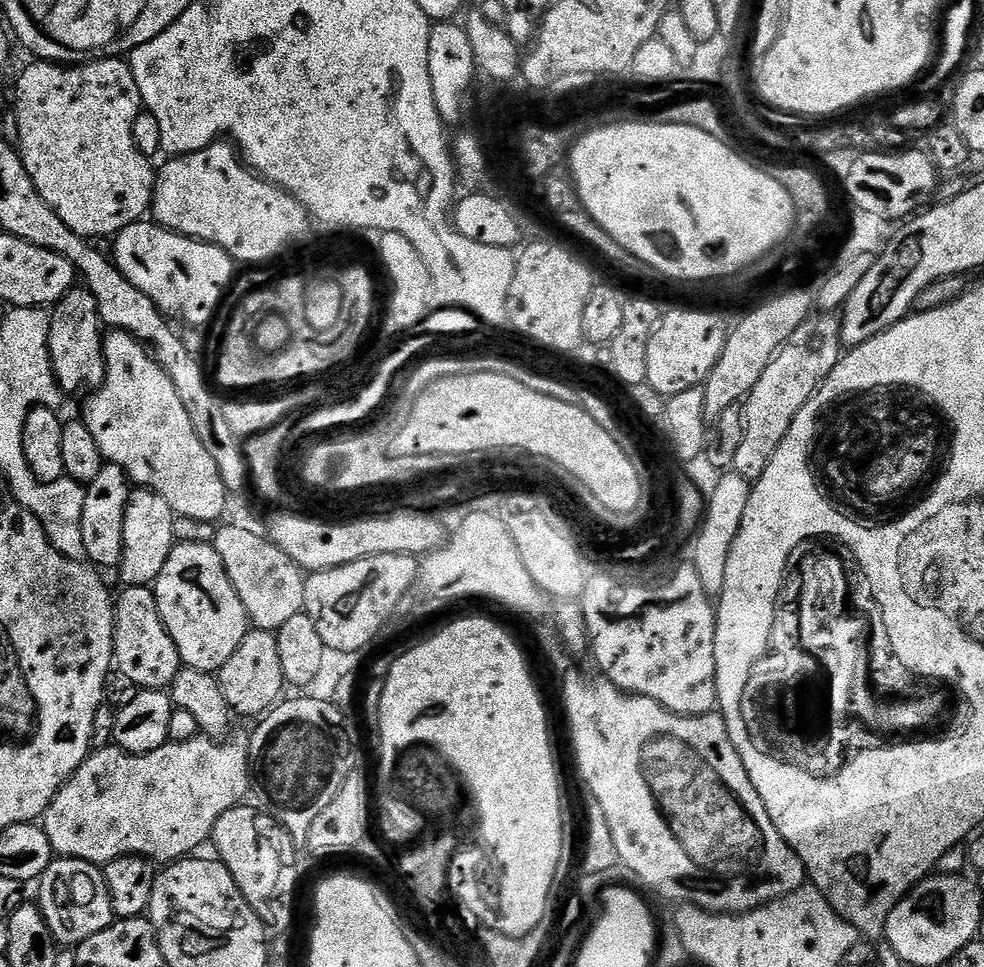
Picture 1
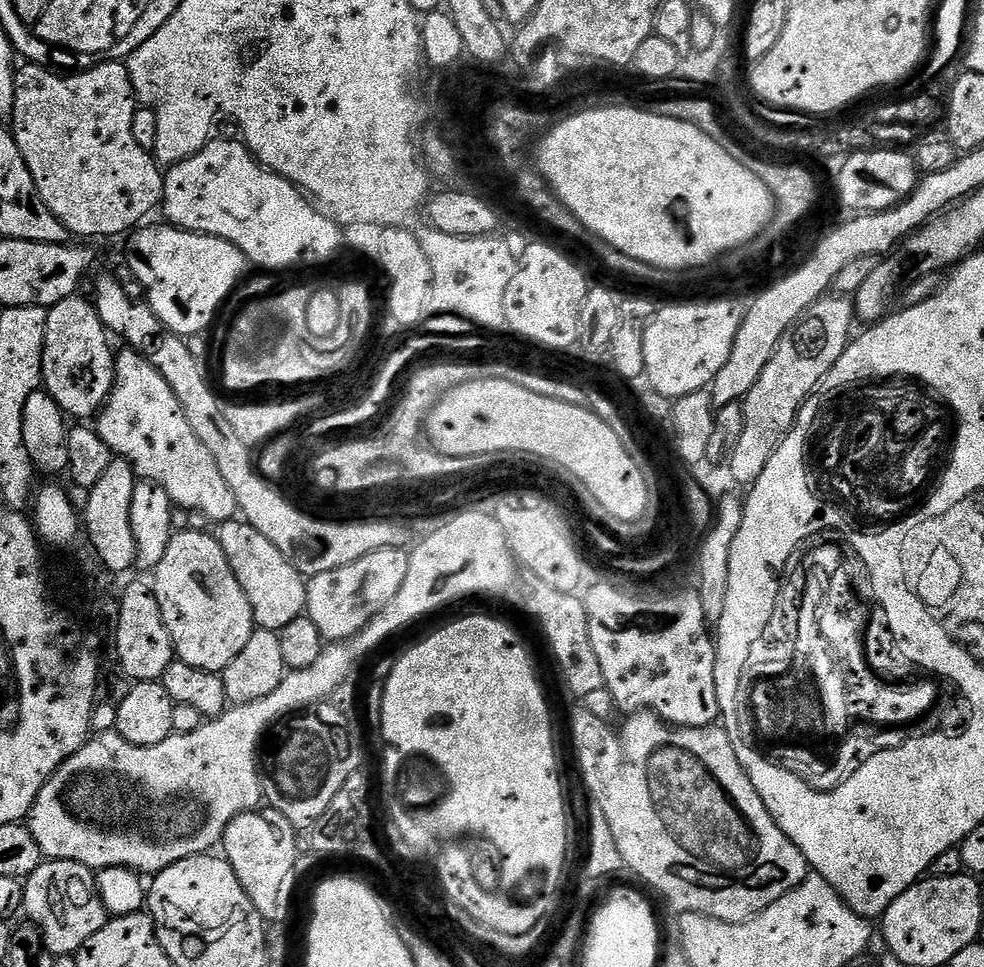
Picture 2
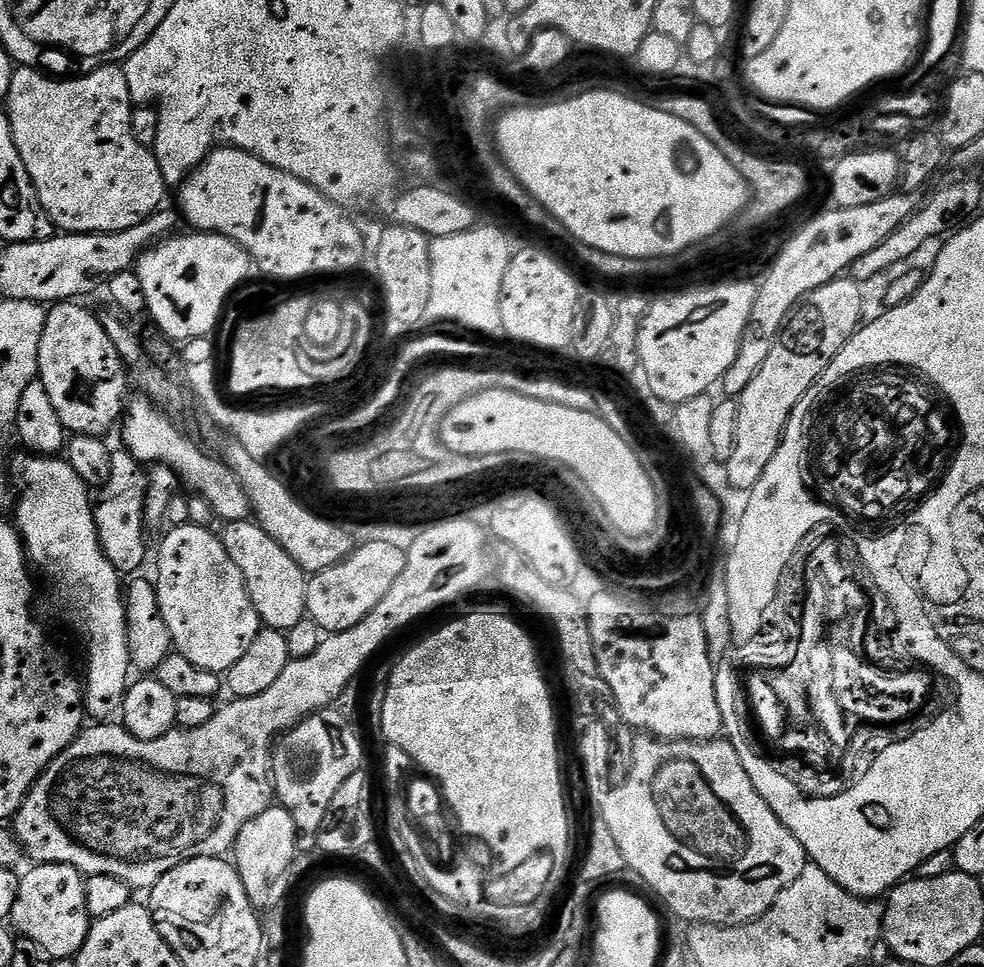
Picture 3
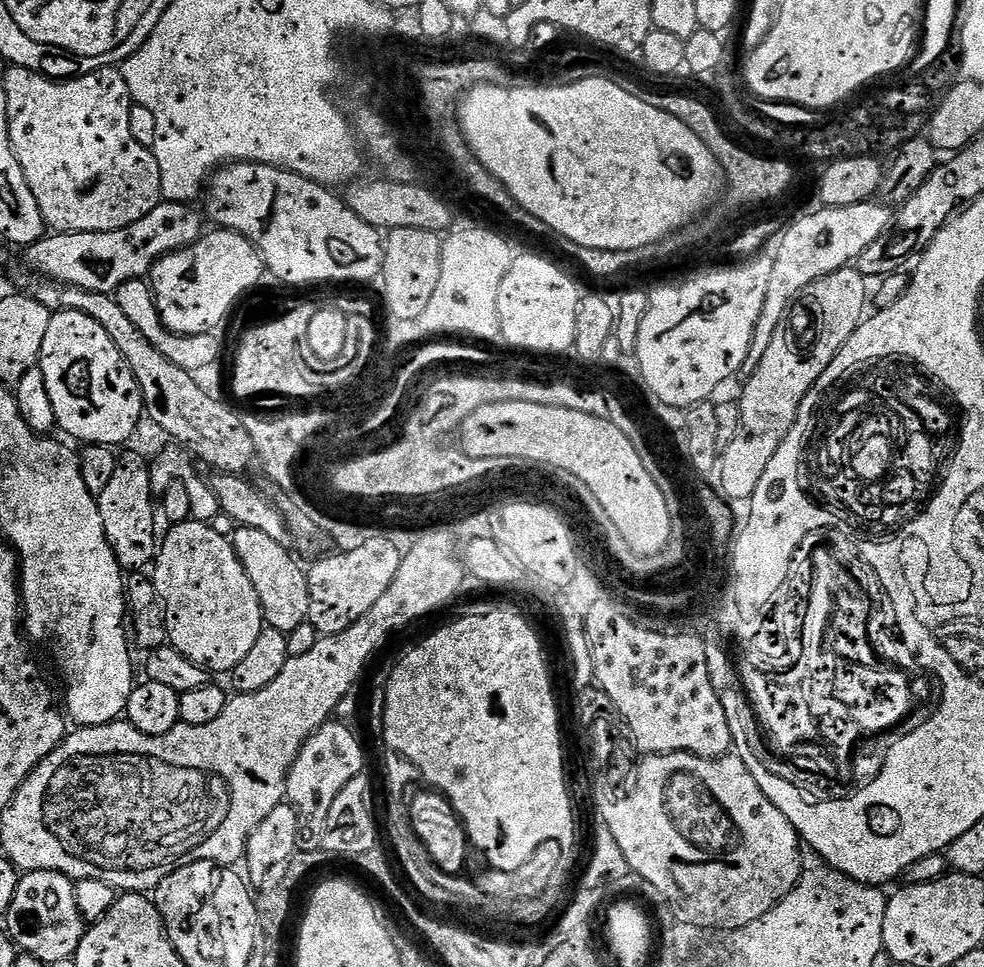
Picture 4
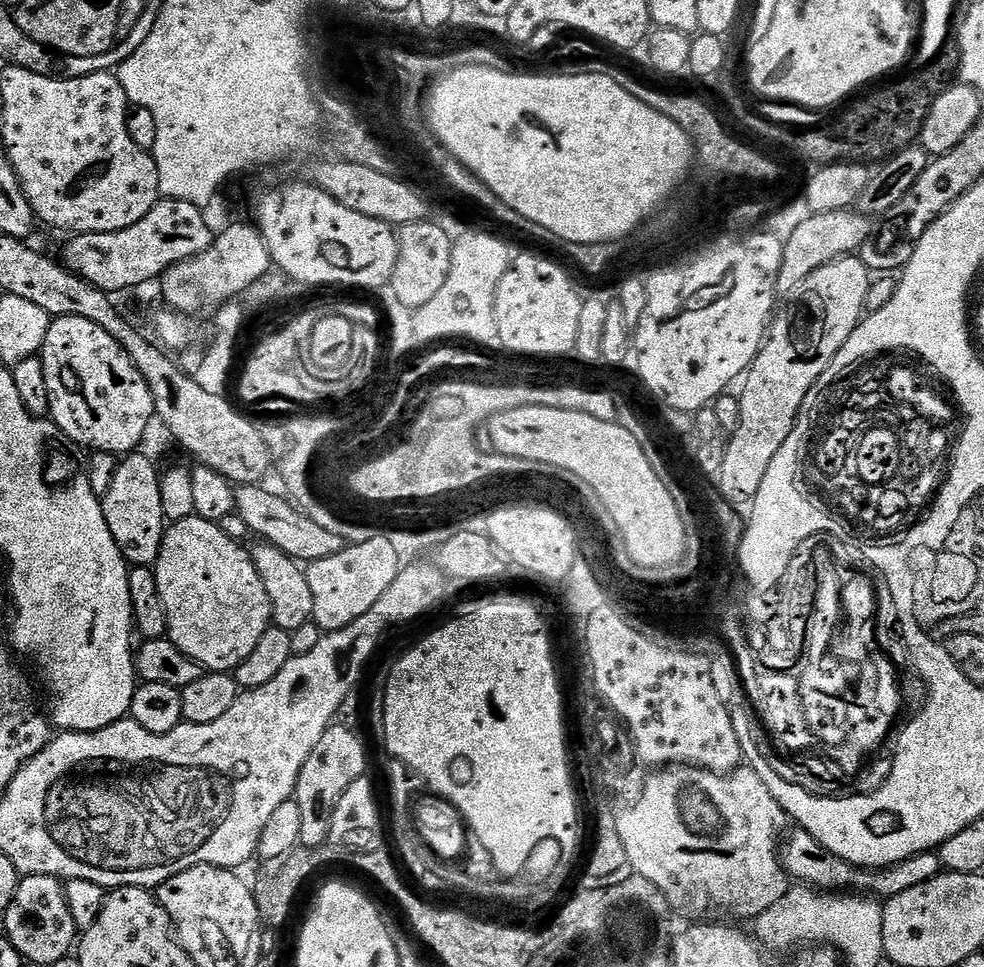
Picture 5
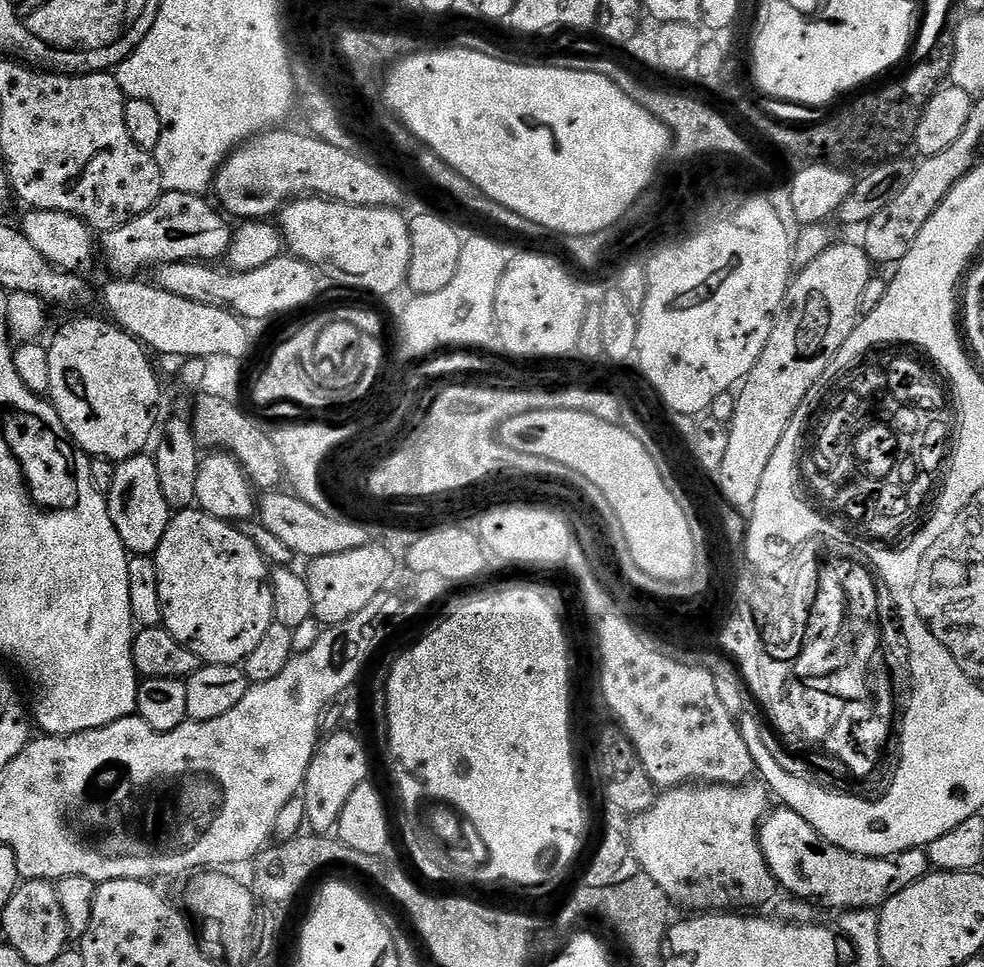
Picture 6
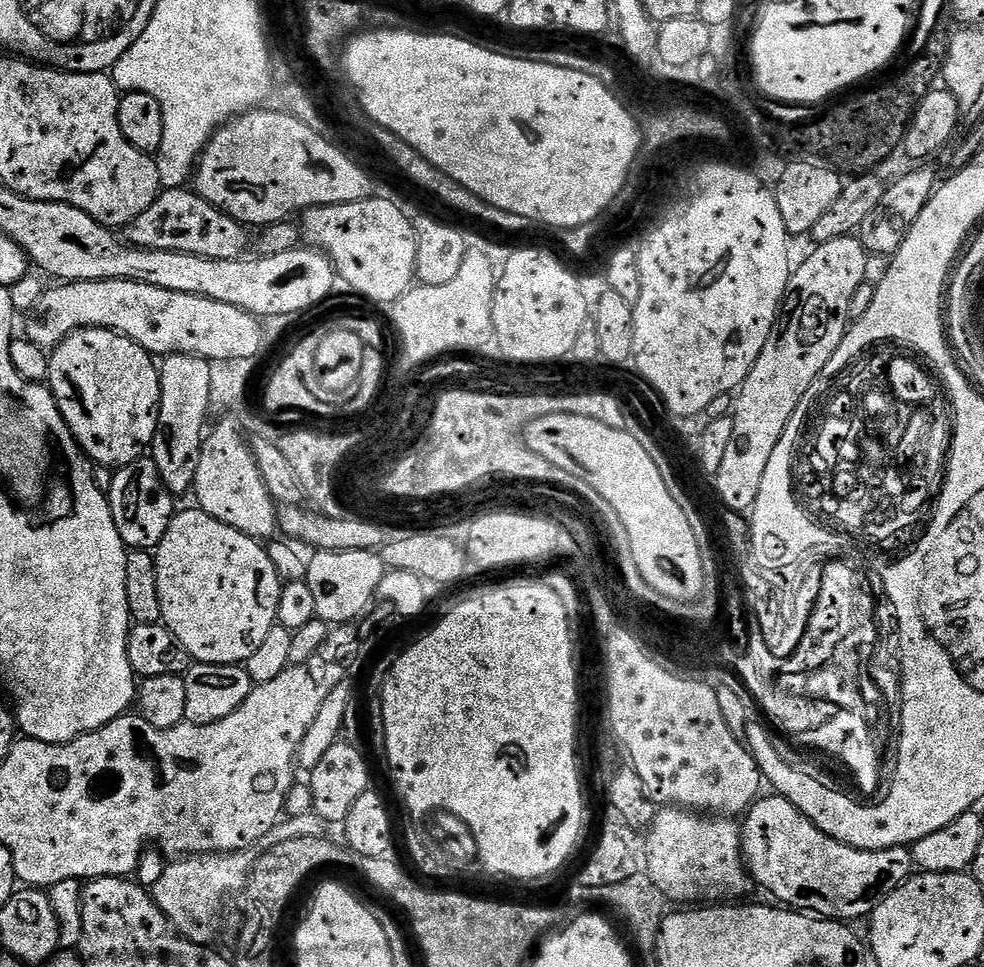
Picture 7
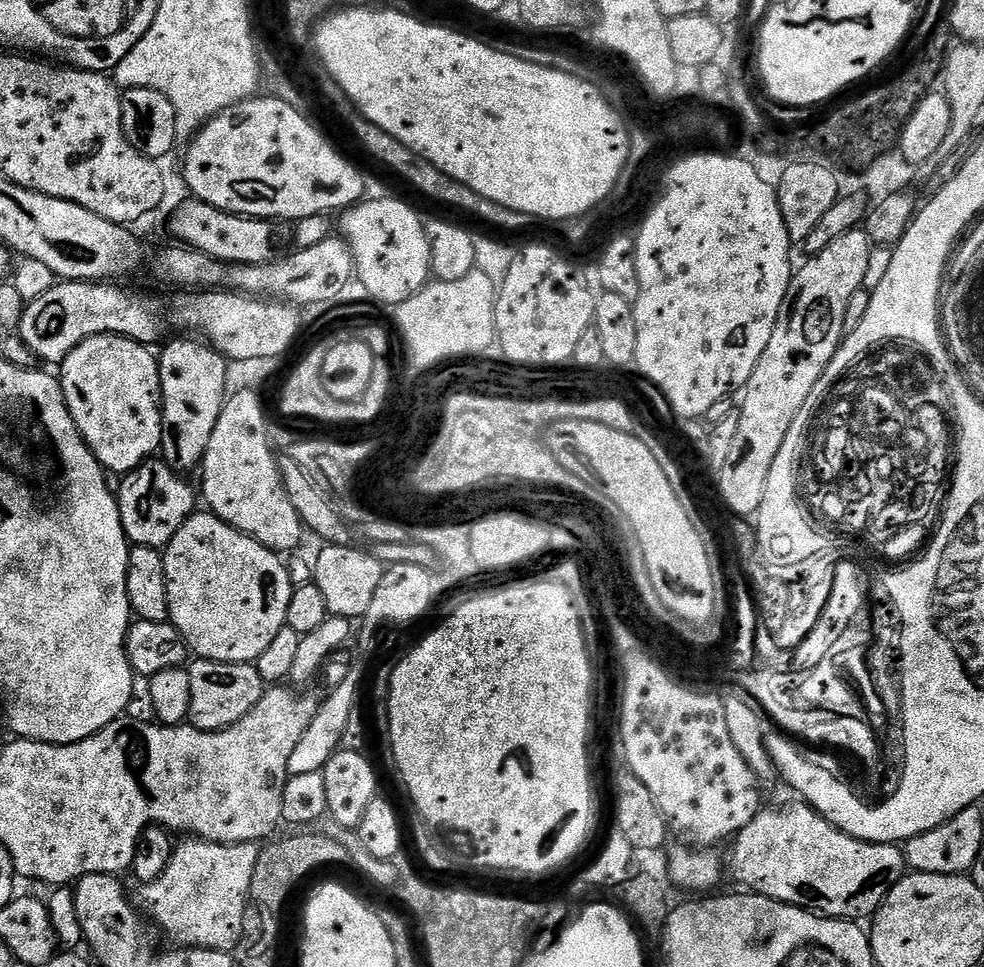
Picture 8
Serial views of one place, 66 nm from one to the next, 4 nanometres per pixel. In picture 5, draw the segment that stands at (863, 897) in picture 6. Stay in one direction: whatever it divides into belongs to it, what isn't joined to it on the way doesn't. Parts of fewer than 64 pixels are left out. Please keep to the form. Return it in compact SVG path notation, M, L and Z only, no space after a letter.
M793 832L789 840L787 837L783 841L782 863L789 877L804 886L819 886L824 890L855 890L876 898L891 898L912 889L913 886L922 886L922 882L930 882L930 878L939 876L942 871L939 855L935 851L919 852L916 856L879 870L856 868L842 858L830 854L830 850L823 848L808 832Z

